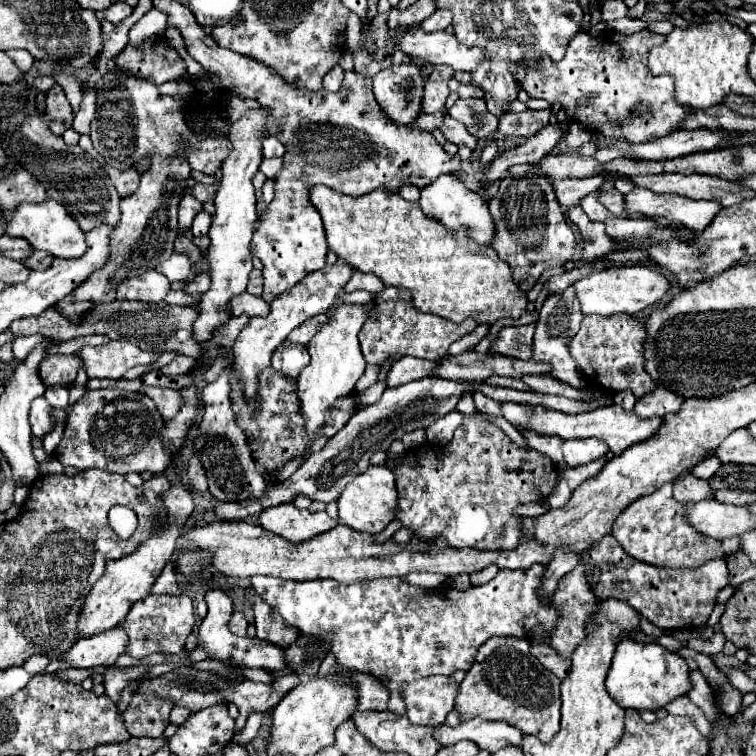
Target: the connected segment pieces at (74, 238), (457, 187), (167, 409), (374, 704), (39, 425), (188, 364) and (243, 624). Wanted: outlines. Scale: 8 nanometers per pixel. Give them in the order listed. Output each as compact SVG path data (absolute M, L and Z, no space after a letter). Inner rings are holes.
M46 199L42 203L20 203L14 211L6 211L10 217L6 221L6 235L10 237L22 237L26 239L34 249L48 251L54 257L70 259L78 257L86 251L84 233L80 231L74 217L66 211L64 205L60 205L54 199Z
M444 173L438 179L434 179L432 183L424 185L420 191L420 207L426 211L426 215L434 215L436 219L442 219L442 223L446 223L446 227L450 227L452 231L456 231L456 227L468 227L470 235L482 243L482 245L490 245L492 235L494 235L494 221L488 213L488 205L486 201L470 191L462 181L458 181L454 175Z
M146 387L144 393L150 395L150 399L154 399L164 421L172 421L178 415L182 407L182 395L178 395L178 391L164 389L164 387Z
M350 671L348 675L352 675L352 685L358 689L358 711L386 711L388 691L378 677L362 671Z
M38 397L32 401L30 407L30 425L34 437L44 437L48 431L52 431L52 417L50 417L50 405L44 397Z
M178 355L170 365L166 365L166 367L162 367L160 371L164 373L164 375L182 375L182 373L186 373L186 371L190 371L192 367L194 367L194 363L196 363L196 359L194 357L186 357L186 355Z
M234 611L234 613L232 613L232 619L230 619L230 631L232 631L234 635L244 637L244 635L246 635L246 629L248 629L248 619L246 619L246 615L244 615L242 611Z

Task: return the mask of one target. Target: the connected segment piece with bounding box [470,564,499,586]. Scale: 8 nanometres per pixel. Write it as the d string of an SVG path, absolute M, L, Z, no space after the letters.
M491 564L481 571L474 572L470 576L471 584L474 586L484 585L492 580L498 571L498 567L495 564Z

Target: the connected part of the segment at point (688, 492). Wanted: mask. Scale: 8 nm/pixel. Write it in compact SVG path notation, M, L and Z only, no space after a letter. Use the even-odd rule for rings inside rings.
M692 473L678 477L674 481L674 499L684 503L684 501L702 501L710 495L710 485L704 479L696 479Z

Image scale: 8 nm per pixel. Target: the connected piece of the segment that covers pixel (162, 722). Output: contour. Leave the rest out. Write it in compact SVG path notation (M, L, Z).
M132 697L128 709L124 711L124 725L134 737L160 737L166 729L172 703L164 699L138 699Z

